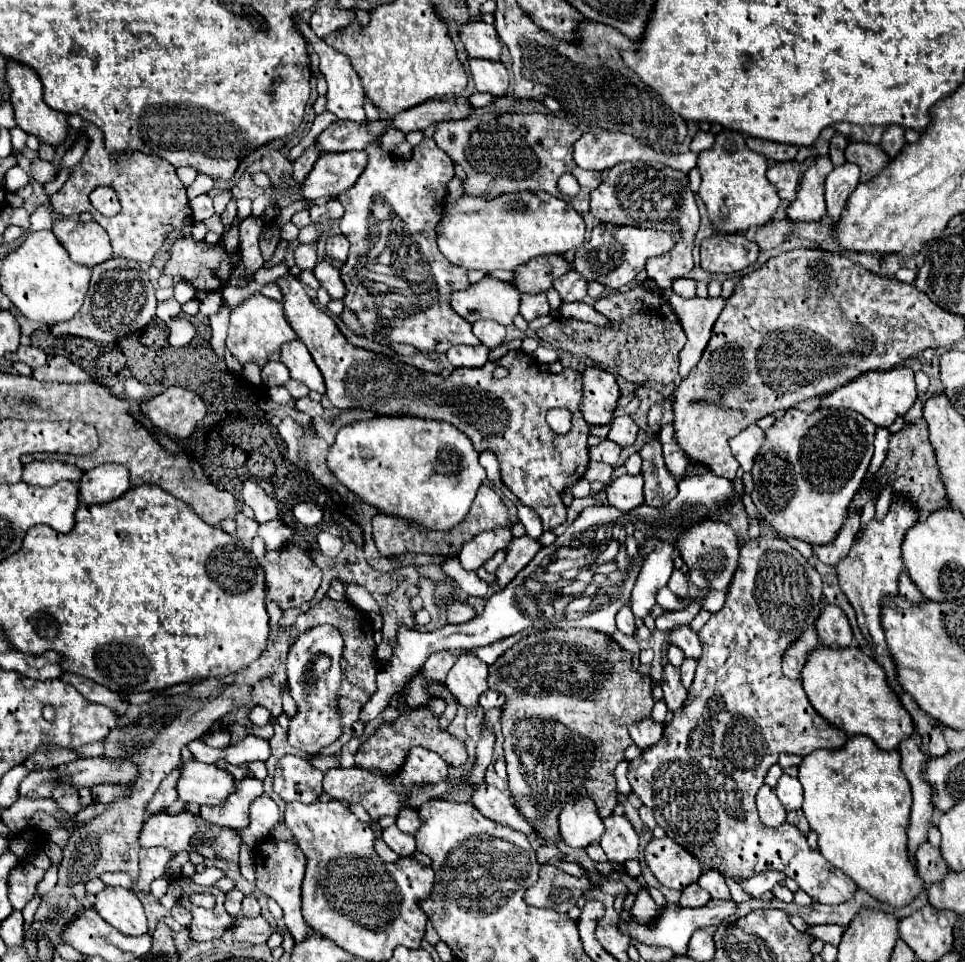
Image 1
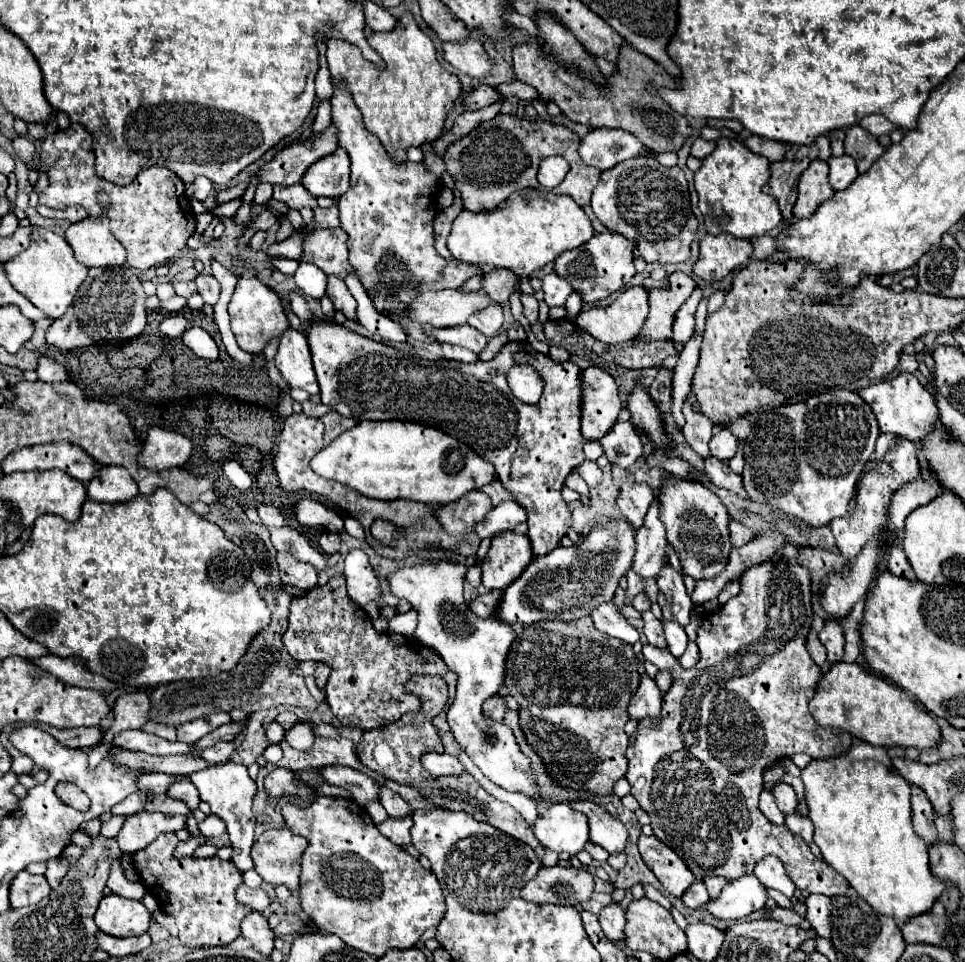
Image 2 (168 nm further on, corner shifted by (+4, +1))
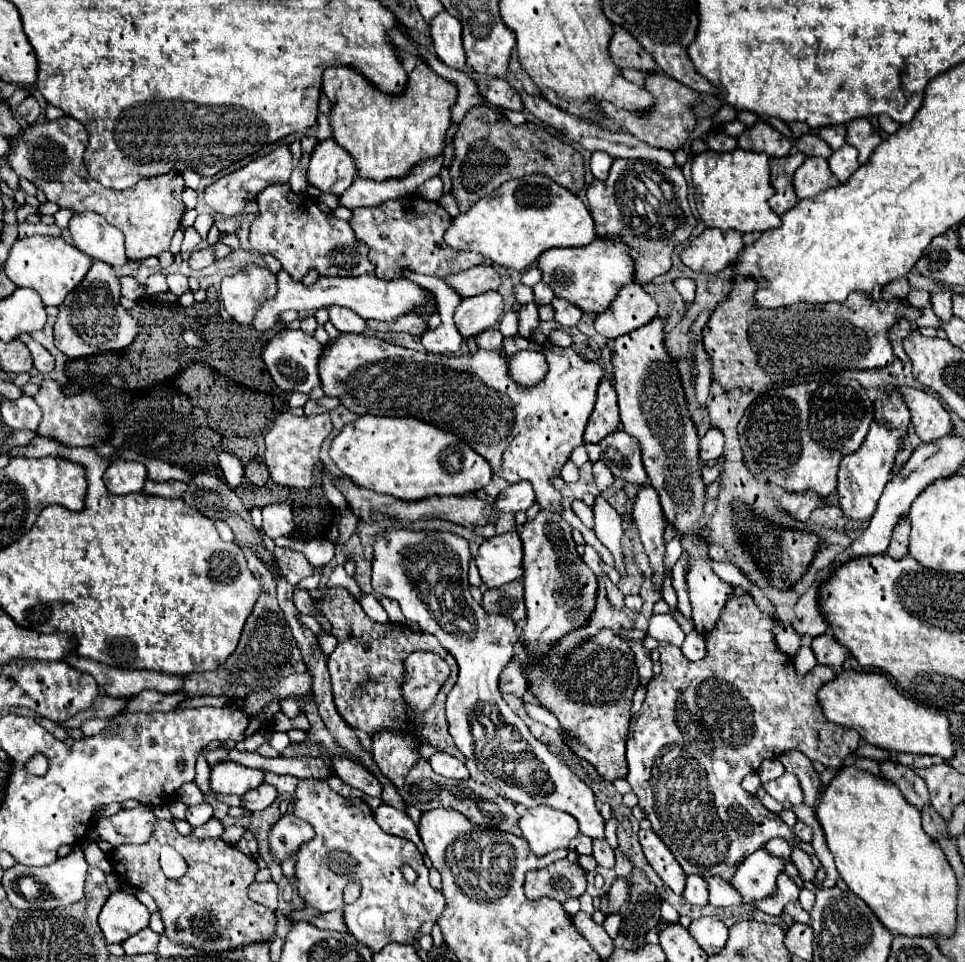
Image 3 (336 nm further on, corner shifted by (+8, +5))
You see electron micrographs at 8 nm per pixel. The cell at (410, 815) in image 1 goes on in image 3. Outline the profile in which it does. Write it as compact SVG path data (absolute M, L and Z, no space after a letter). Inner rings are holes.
M334 758L334 772L352 788L362 790L366 796L372 796L372 798L382 796L380 780L372 772L368 772L364 766L360 766L358 762L352 762L346 758Z

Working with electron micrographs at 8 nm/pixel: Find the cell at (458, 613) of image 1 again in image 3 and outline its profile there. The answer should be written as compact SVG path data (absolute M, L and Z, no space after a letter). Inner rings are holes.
M510 582L502 588L494 588L484 592L482 598L482 608L490 614L506 614L512 620L524 620L526 618L526 608L524 608L524 598L522 598L522 582Z

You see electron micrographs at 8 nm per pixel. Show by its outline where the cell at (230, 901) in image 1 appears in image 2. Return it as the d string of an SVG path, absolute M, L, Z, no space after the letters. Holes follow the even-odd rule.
M242 884L242 886L238 888L236 896L238 896L238 902L248 904L248 906L252 906L252 908L258 910L258 912L264 912L264 910L272 904L270 896L268 896L262 888L248 888L248 886Z

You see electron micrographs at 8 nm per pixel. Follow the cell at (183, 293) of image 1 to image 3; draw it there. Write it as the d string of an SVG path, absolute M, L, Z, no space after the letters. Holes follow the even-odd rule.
M152 274L146 282L146 290L148 294L160 294L160 292L166 292L168 290L168 284L166 284L166 276L164 274Z

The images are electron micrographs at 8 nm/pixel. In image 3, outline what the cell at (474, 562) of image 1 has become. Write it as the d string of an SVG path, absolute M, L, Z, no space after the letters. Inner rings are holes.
M518 482L508 486L500 496L494 500L494 510L502 512L522 512L534 504L534 490L528 482Z

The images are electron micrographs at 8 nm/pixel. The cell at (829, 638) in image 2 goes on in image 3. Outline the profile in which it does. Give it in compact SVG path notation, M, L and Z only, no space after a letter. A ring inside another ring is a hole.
M822 634L822 636L814 638L812 650L816 654L818 664L830 666L830 668L840 668L844 658L848 656L848 650L842 644L838 644L838 640L834 640L832 634Z

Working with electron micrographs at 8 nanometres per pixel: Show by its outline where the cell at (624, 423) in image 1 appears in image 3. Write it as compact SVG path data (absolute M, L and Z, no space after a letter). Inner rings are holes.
M622 428L614 430L610 436L600 440L600 460L610 468L614 476L626 482L642 486L646 482L646 472L642 464L642 450L634 436L626 434Z

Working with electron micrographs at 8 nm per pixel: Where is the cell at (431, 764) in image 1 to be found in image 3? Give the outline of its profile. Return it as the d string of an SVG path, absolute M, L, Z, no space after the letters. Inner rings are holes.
M436 752L430 756L430 766L434 772L446 776L446 778L456 778L456 780L464 780L468 778L468 770L464 766L464 762L460 762L458 758L446 754L446 752Z

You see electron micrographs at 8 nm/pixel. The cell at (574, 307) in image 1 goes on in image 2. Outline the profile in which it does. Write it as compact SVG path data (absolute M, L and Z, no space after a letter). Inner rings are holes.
M630 286L604 308L578 314L578 326L606 344L628 342L638 336L648 316L648 292L644 286Z

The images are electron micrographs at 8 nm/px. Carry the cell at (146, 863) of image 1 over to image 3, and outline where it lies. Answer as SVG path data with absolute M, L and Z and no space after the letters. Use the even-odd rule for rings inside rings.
M210 818L206 824L202 824L202 826L198 826L198 828L192 828L192 834L196 836L196 838L220 838L220 834L224 832L224 828L222 828L222 824L220 824L220 820L216 820L216 818Z

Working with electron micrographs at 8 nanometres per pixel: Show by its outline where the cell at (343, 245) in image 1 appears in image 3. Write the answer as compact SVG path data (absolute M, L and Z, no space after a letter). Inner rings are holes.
M272 184L258 194L258 218L250 226L250 244L260 254L272 254L280 260L282 270L286 270L294 280L300 280L310 268L316 268L322 276L362 276L374 274L374 264L366 258L366 244L354 238L354 232L346 220L336 220L324 214L308 194L294 194L290 184Z

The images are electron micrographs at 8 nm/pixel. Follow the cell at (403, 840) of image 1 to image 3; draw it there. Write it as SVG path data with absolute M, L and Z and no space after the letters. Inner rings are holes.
M382 804L376 808L374 812L374 818L378 822L378 826L386 832L386 834L392 834L392 836L400 836L400 838L406 838L410 842L414 842L418 846L422 855L426 854L423 842L418 836L418 830L416 830L416 824L408 818L406 812L394 808L394 806L388 806L388 804Z

